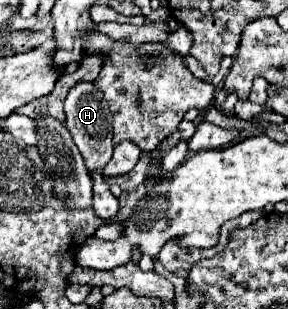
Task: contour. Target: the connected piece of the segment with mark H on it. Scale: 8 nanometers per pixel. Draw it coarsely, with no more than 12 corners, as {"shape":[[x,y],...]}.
{"shape":[[93,82],[65,98],[67,130],[89,172],[113,154],[111,112]]}

